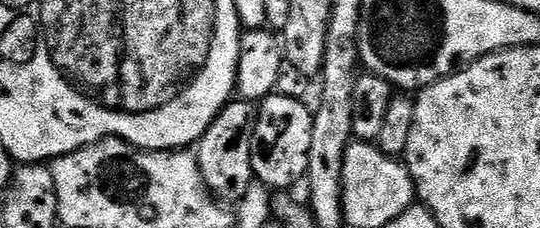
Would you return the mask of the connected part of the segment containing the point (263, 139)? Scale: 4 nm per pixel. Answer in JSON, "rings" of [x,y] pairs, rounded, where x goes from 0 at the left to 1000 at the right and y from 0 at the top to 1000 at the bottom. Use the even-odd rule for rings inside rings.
{"rings":[[[509,404],[487,430],[476,469],[478,522],[470,548],[470,592],[467,596],[467,649],[463,654],[463,697],[470,741],[472,785],[493,816],[502,816],[502,838],[530,842],[550,798],[557,803],[567,772],[570,737],[570,662],[578,636],[578,544],[581,509],[576,469],[567,469],[552,430],[543,430],[537,412]]]}

